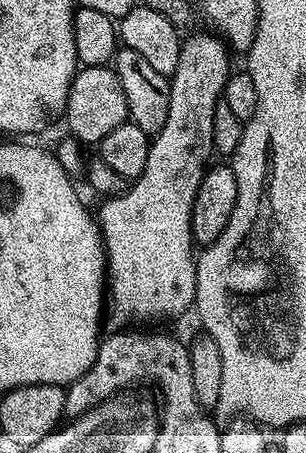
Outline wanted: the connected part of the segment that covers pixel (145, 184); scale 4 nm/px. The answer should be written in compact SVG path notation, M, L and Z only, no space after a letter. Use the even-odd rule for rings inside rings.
M193 35L186 38L181 45L179 53L179 65L175 65L175 73L169 81L169 104L167 105L167 121L163 129L152 136L149 152L147 153L147 169L138 179L132 180L131 186L122 191L120 195L115 195L104 200L105 203L98 211L95 211L97 225L101 229L101 241L105 245L105 258L107 260L107 311L113 314L113 319L117 325L145 325L141 323L157 323L160 319L173 319L176 315L181 315L185 310L194 306L197 298L197 265L195 262L195 242L193 240L192 229L192 206L195 205L196 193L199 192L200 182L203 181L205 172L210 166L209 155L214 154L213 150L213 118L215 117L215 105L222 98L225 90L225 82L229 80L231 66L229 67L230 48L226 40L211 35Z

